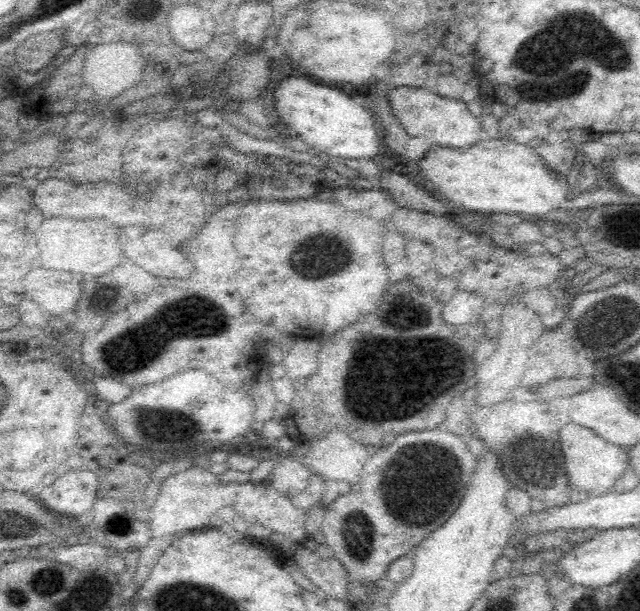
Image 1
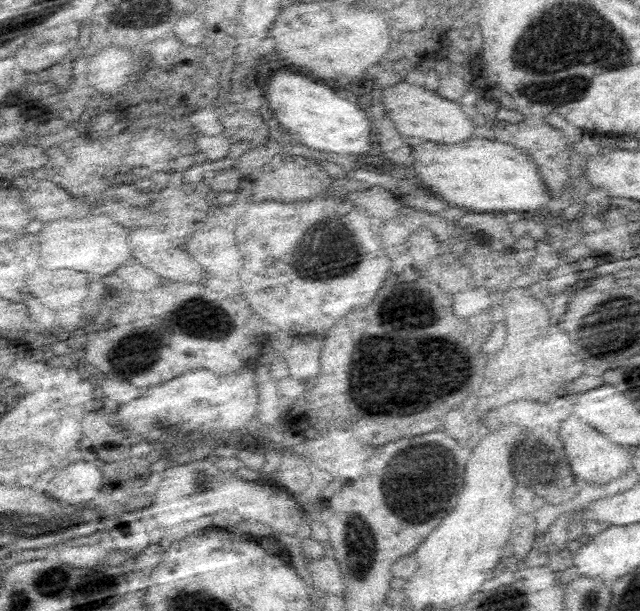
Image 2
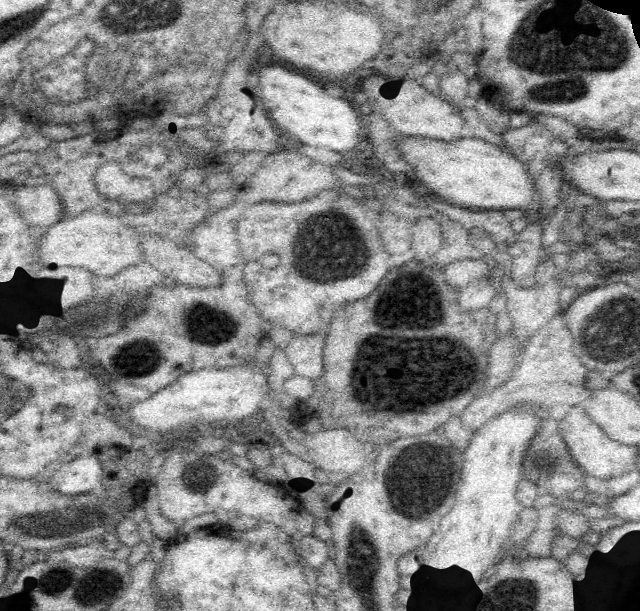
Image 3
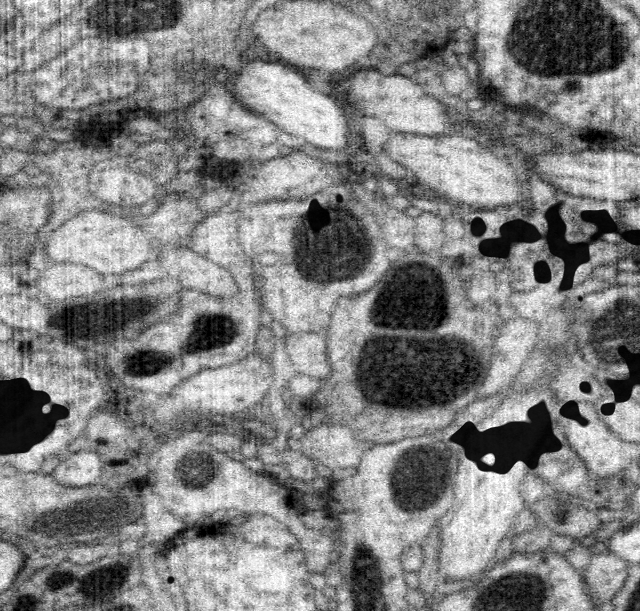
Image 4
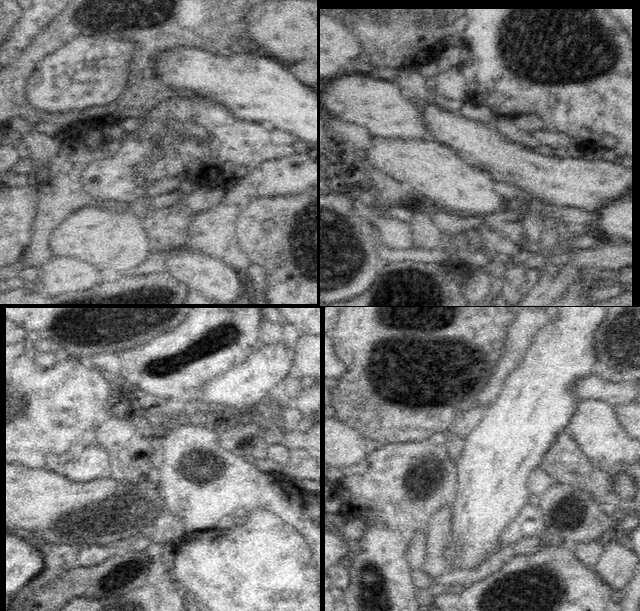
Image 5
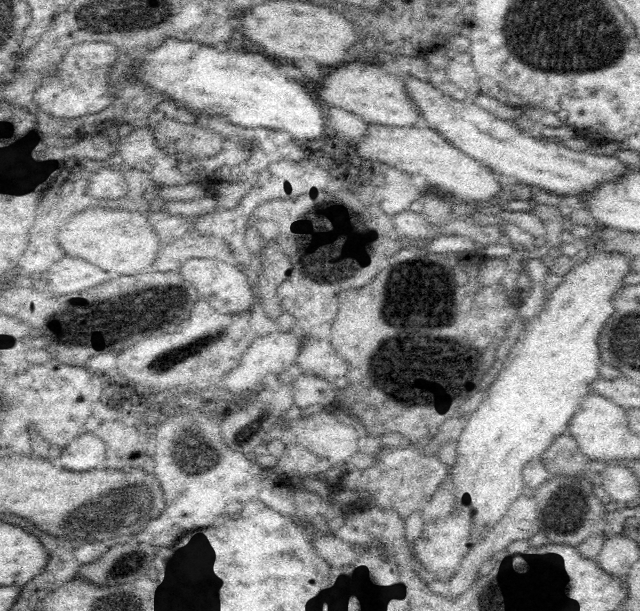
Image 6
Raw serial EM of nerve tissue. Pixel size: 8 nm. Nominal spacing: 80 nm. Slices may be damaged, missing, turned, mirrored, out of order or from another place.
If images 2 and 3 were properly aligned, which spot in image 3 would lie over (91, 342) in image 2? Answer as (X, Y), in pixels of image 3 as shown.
(91, 342)

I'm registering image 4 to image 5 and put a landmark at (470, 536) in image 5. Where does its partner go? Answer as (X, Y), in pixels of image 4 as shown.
(466, 535)

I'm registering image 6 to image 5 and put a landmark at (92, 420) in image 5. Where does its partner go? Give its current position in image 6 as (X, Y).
(86, 418)

